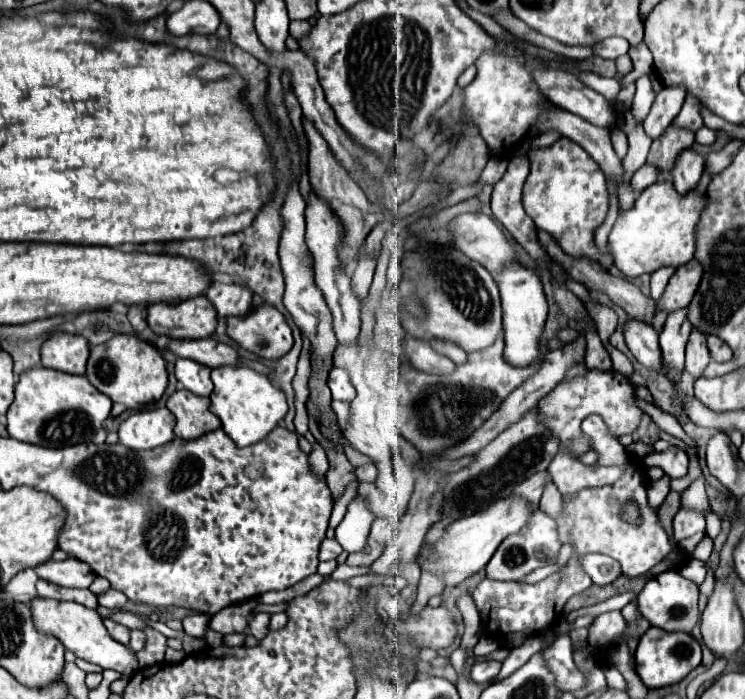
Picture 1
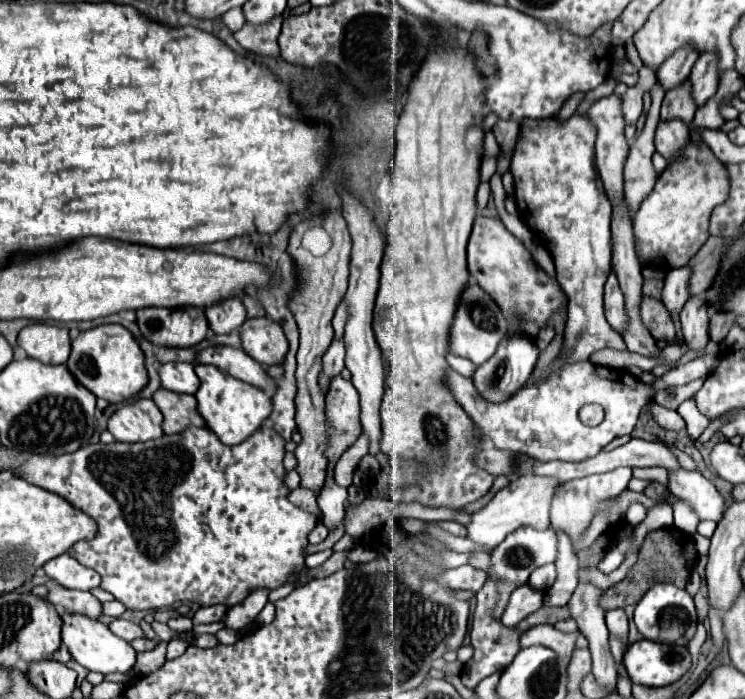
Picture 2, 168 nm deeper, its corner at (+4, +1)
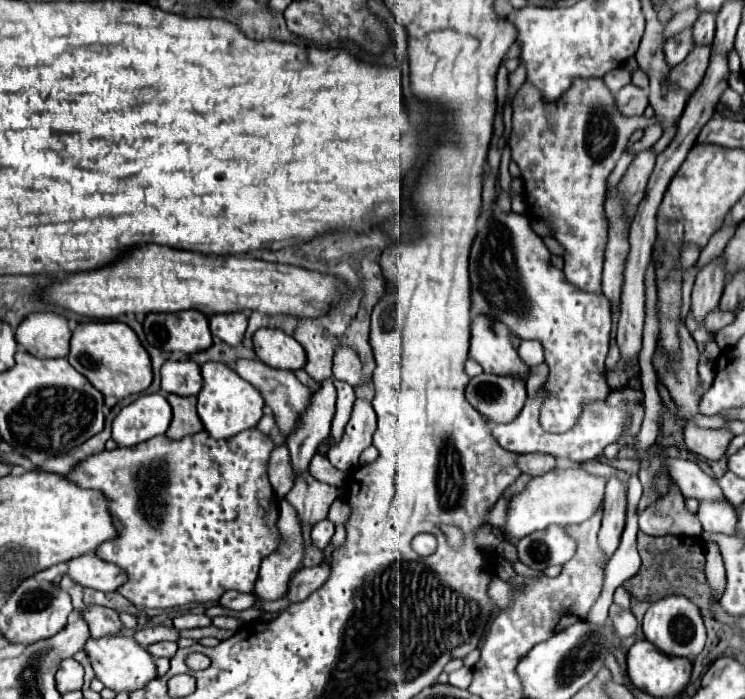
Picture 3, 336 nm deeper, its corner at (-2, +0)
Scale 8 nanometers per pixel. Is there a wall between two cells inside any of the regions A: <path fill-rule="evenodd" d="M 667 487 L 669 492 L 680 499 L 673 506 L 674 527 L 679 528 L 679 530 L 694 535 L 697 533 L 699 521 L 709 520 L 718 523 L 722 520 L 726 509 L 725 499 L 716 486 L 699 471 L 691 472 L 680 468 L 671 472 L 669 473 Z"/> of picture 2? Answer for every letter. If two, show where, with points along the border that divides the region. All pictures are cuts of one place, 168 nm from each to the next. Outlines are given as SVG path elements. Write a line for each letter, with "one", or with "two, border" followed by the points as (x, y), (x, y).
A: two, border (680, 501), (682, 500), (696, 514), (699, 520)

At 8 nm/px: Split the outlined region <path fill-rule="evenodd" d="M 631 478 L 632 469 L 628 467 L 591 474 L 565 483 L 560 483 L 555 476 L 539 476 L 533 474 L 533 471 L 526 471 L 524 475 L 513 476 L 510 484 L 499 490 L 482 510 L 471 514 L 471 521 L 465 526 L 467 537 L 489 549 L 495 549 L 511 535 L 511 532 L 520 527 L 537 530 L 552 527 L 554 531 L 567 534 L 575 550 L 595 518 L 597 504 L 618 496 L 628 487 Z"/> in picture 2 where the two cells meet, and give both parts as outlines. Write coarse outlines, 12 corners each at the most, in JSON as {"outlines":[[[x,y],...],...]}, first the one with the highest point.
{"outlines":[[[621,467],[561,483],[551,505],[552,529],[575,550],[597,504],[633,478]],[[533,471],[513,476],[467,537],[495,549],[520,527],[551,528],[561,483]]]}

